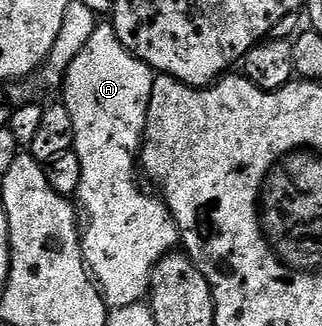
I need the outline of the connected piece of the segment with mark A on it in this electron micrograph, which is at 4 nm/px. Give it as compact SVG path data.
M99 22L89 42L85 42L81 54L73 58L61 81L61 102L73 118L73 150L77 158L81 158L81 186L77 193L77 204L83 219L83 261L111 310L140 303L151 291L151 275L157 262L161 262L161 258L180 243L179 227L166 204L158 195L150 196L142 192L135 181L135 168L137 172L155 78L156 73L144 60L138 60L133 53L125 50L125 46L121 46L121 38L117 38L114 23Z

